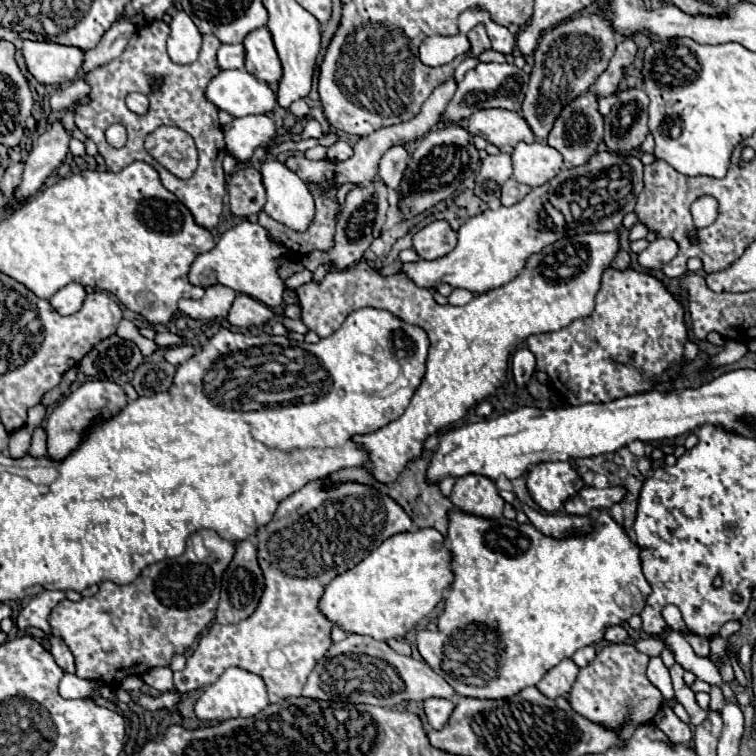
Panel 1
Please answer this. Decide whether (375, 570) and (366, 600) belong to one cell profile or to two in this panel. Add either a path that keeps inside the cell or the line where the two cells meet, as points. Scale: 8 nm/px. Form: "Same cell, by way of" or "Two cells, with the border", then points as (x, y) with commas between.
Same cell, by way of (363, 583)

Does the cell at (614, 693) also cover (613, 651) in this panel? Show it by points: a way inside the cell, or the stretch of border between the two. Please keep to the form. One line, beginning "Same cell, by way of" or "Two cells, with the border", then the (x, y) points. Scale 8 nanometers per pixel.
Same cell, by way of (626, 671)

